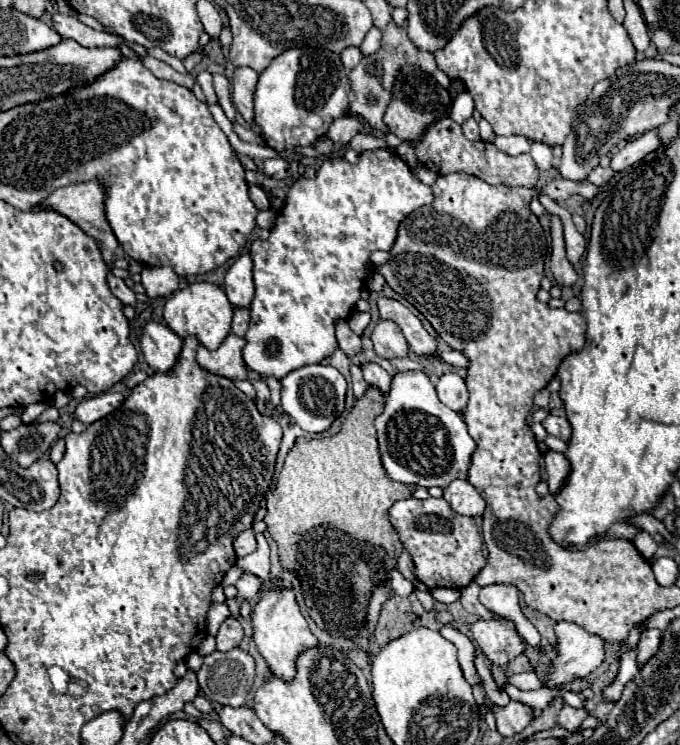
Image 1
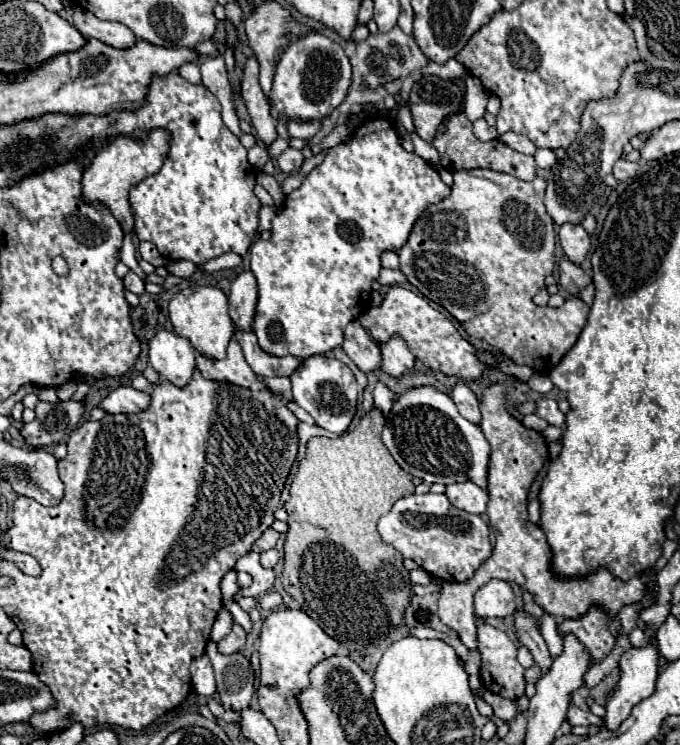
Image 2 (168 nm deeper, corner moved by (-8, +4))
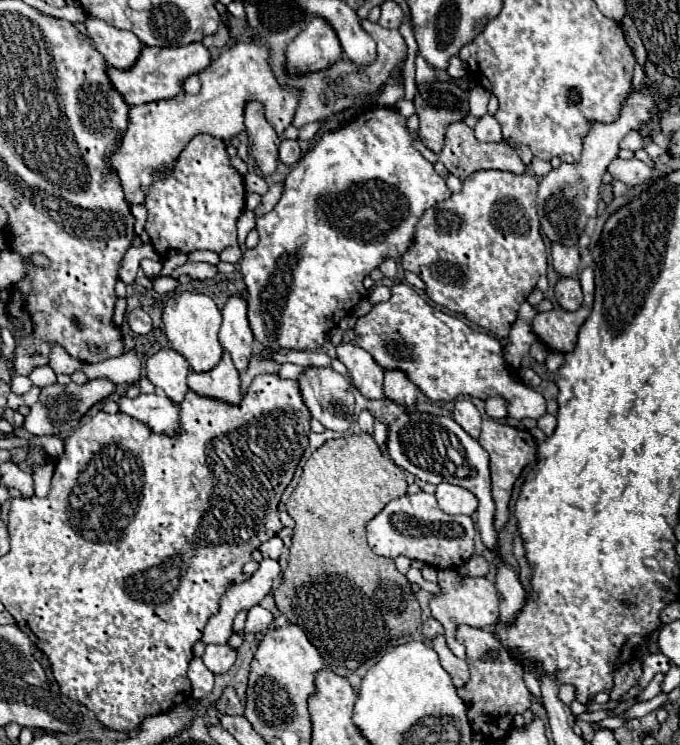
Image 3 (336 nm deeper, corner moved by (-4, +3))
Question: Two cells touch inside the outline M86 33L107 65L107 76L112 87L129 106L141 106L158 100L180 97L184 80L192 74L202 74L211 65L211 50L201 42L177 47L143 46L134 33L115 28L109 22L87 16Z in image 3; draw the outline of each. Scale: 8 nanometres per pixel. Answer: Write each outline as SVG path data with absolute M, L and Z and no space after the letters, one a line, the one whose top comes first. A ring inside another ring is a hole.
M91 16L86 17L84 26L85 34L94 41L106 65L126 70L135 64L143 45L134 33L115 28L109 22Z
M201 42L177 47L143 46L138 59L131 68L120 70L107 65L107 76L112 87L129 106L141 106L158 100L180 97L184 80L192 74L202 74L211 65L211 50Z

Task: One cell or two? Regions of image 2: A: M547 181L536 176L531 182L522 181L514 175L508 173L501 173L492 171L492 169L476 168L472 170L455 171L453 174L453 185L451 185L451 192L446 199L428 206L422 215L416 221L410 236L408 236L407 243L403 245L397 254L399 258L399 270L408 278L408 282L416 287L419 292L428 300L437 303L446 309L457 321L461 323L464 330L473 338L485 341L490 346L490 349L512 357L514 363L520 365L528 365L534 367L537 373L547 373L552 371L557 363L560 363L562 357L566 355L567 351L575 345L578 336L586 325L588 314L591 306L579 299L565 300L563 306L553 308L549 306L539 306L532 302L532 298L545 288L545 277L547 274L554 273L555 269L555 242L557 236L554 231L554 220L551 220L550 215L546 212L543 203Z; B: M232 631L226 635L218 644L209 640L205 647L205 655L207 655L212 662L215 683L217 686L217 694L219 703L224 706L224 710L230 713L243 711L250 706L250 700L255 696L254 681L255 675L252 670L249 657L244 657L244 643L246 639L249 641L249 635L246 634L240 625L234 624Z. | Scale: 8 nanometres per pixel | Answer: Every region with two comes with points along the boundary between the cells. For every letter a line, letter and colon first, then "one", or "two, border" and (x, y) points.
A: one
B: two, border (217, 644), (216, 649), (222, 654), (243, 651)

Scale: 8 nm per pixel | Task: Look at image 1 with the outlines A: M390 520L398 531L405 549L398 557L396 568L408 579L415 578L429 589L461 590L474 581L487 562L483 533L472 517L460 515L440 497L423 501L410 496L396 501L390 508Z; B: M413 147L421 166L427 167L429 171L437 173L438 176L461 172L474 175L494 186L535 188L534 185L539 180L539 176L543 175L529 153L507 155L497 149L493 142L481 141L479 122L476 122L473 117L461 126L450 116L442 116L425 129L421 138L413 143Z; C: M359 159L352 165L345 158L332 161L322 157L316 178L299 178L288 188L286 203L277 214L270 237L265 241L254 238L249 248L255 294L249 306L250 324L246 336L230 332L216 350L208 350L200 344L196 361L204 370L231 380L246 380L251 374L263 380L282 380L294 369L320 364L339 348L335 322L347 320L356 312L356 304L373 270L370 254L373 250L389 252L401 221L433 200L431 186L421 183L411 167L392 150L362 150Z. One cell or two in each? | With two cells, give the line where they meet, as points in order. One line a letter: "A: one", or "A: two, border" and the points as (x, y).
A: two, border (405, 548), (410, 555), (413, 574), (416, 577)
B: two, border (462, 126), (463, 134), (467, 138), (479, 140)
C: two, border (245, 336), (246, 341), (241, 352), (244, 366), (251, 373)

